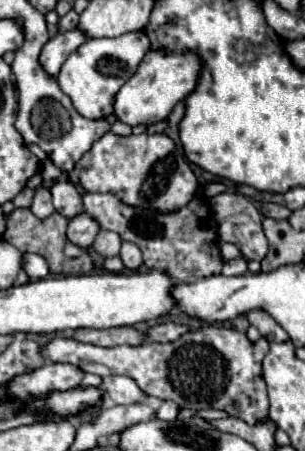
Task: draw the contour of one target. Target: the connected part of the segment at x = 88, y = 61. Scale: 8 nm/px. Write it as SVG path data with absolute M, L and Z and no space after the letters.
M135 31L135 33L125 33L113 39L87 39L77 51L73 51L67 61L63 63L59 75L57 75L57 83L61 87L61 91L65 95L69 95L69 99L73 101L73 107L87 119L101 119L101 117L109 117L113 115L113 99L115 99L115 91L119 91L119 87L135 73L135 67L141 63L143 55L149 51L149 39L143 31Z

